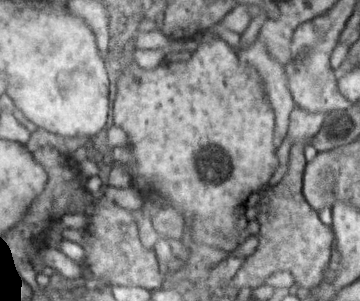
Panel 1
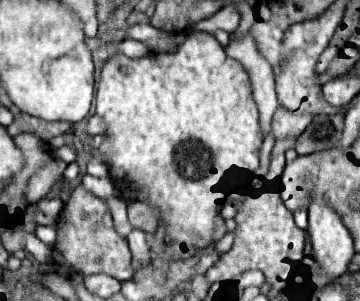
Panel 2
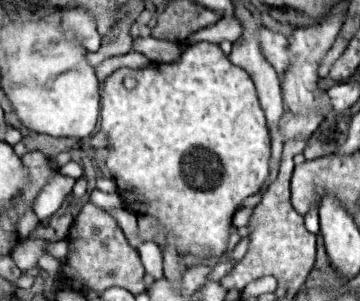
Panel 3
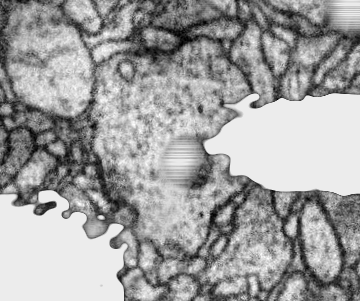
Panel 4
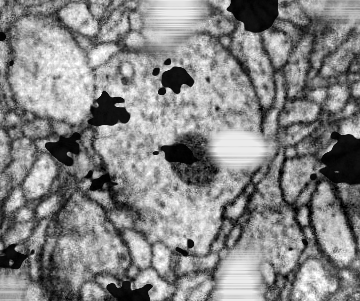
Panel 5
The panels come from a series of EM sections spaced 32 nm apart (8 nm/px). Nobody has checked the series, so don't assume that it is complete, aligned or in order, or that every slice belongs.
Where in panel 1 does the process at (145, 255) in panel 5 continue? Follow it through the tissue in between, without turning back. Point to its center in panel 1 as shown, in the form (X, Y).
(163, 249)

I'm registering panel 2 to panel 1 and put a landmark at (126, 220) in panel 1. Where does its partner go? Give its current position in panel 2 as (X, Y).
(102, 209)

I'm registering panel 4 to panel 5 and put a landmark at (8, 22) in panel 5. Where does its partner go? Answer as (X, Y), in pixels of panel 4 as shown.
(12, 13)

